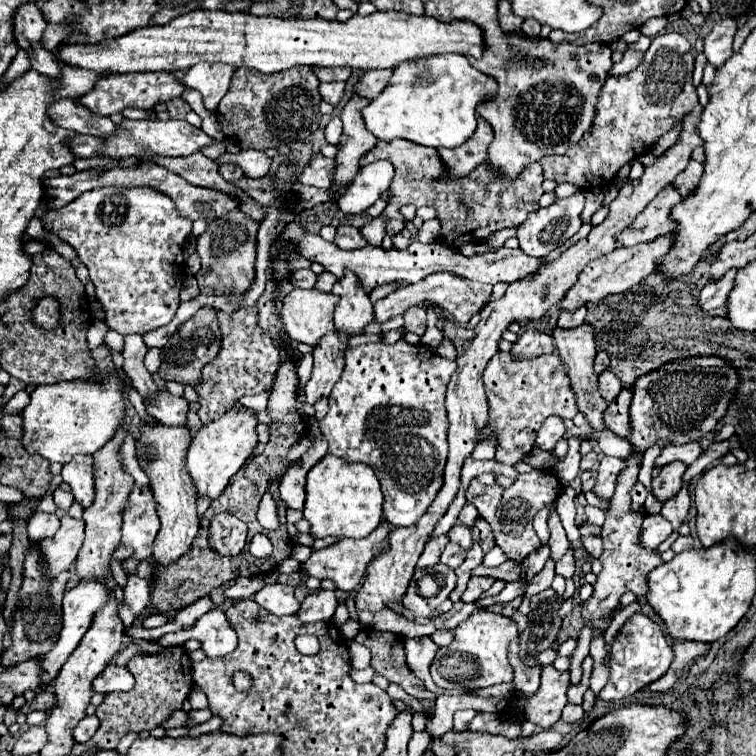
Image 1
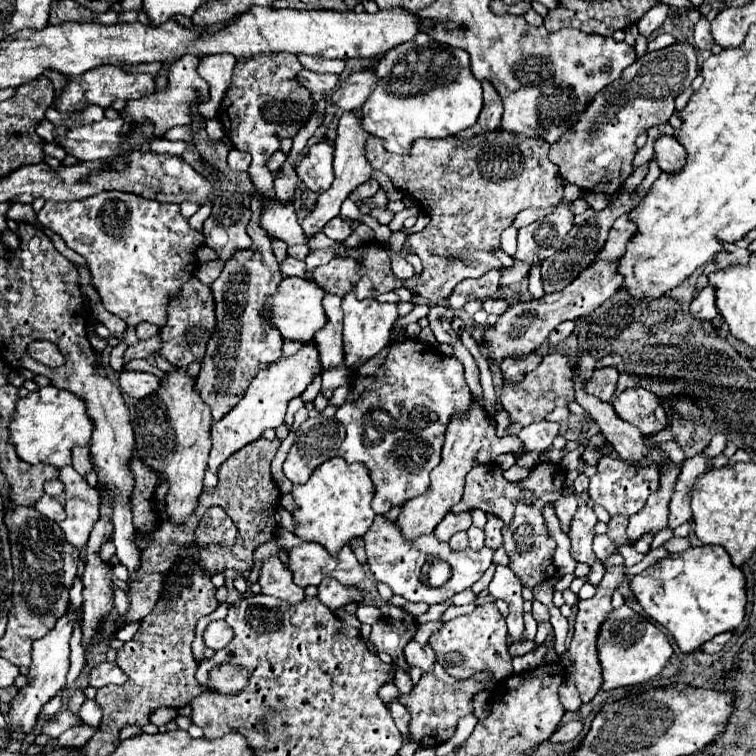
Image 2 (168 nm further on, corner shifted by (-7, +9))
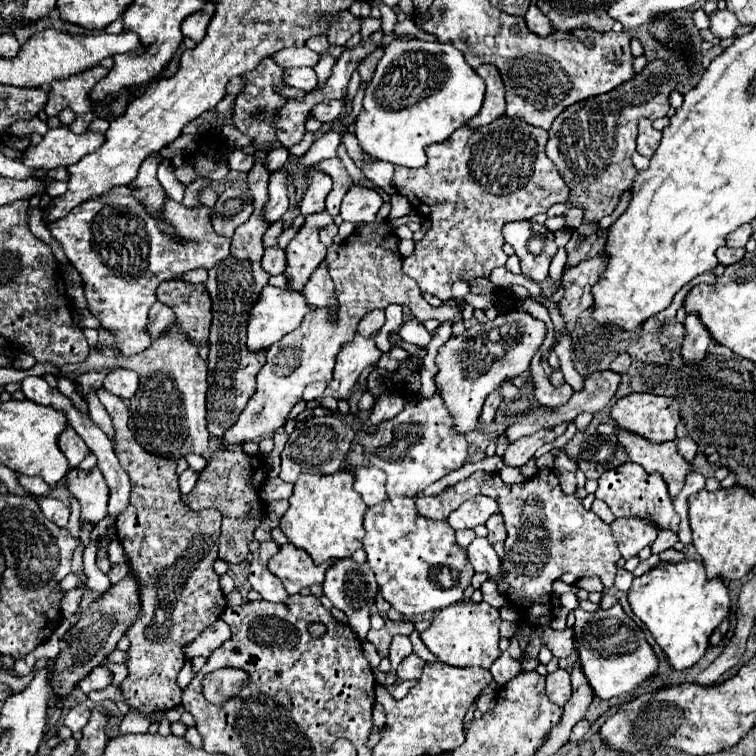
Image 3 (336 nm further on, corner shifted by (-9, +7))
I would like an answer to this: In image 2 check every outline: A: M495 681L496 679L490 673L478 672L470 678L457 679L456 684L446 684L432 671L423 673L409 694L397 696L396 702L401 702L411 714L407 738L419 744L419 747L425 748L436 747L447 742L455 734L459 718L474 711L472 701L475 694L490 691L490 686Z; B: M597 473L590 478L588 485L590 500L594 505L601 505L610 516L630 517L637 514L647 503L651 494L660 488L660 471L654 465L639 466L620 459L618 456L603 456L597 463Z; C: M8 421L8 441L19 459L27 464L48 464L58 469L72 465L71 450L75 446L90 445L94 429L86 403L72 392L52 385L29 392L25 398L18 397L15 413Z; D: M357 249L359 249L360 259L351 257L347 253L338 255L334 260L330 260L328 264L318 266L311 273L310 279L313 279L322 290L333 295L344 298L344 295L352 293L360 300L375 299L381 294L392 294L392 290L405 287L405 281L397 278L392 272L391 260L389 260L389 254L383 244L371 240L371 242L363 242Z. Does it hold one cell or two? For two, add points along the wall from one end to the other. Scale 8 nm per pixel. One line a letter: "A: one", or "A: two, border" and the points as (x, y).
A: one
B: one
C: one
D: one

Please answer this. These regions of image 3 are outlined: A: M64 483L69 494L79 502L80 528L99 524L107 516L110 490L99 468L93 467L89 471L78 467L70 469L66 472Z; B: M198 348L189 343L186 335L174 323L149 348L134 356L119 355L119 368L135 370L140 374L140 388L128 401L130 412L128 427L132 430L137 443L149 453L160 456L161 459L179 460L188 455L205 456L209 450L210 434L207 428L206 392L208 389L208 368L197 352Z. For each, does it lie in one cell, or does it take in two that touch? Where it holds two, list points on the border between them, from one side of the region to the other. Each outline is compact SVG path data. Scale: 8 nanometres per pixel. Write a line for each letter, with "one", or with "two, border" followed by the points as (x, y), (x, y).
A: one
B: one

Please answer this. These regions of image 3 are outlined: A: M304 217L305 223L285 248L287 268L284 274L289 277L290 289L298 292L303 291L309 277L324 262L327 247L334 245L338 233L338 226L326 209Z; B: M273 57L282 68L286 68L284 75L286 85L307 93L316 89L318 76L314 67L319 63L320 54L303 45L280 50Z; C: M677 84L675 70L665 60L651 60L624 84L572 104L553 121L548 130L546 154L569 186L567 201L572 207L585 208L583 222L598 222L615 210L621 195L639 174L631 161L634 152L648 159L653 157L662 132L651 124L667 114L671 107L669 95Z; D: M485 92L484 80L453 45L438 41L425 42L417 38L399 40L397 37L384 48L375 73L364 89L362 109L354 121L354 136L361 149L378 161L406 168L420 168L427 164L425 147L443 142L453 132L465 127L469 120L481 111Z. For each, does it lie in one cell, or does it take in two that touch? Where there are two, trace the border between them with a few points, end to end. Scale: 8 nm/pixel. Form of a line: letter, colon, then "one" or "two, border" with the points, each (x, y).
A: two, border (333, 223), (327, 224), (318, 232), (320, 241), (326, 247)
B: two, border (313, 67), (292, 66), (286, 69)
C: two, border (651, 121), (646, 117), (641, 117), (637, 121), (636, 151)
D: one

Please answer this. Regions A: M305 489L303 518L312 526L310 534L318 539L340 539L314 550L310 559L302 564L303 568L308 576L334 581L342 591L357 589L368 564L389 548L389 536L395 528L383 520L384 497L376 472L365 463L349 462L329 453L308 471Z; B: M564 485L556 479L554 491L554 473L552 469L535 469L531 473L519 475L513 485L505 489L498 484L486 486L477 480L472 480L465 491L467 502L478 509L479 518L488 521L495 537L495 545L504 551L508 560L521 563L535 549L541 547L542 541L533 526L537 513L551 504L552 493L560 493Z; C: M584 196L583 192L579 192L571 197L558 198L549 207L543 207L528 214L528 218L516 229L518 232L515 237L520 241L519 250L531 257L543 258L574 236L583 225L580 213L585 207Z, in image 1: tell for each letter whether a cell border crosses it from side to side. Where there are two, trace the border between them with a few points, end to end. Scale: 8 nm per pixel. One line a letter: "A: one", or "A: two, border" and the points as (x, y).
A: two, border (382, 519), (366, 536), (356, 539), (340, 538)
B: one
C: one

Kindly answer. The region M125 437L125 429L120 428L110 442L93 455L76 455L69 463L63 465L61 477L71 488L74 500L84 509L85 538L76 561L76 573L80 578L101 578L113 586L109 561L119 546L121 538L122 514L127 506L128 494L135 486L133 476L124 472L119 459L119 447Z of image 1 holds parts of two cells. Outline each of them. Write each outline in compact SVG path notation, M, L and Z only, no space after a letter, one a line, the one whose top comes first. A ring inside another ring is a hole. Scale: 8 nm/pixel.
M120 428L116 435L112 436L110 442L93 454L95 466L95 488L96 498L93 499L91 507L84 509L83 520L85 524L85 538L76 561L76 573L80 578L101 578L113 586L115 581L111 578L109 561L112 554L119 546L121 538L122 514L127 506L128 494L131 494L132 486L135 486L133 476L124 472L119 459L119 447L125 437L125 429Z
M76 455L63 466L61 477L72 488L74 500L88 509L96 498L93 455Z

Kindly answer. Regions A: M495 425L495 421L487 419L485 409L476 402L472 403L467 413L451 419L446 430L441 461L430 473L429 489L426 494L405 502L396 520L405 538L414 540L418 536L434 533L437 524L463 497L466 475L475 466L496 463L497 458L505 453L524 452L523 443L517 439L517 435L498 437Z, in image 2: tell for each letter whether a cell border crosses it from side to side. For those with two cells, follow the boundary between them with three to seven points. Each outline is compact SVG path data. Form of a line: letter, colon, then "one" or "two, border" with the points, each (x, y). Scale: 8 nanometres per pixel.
A: one

